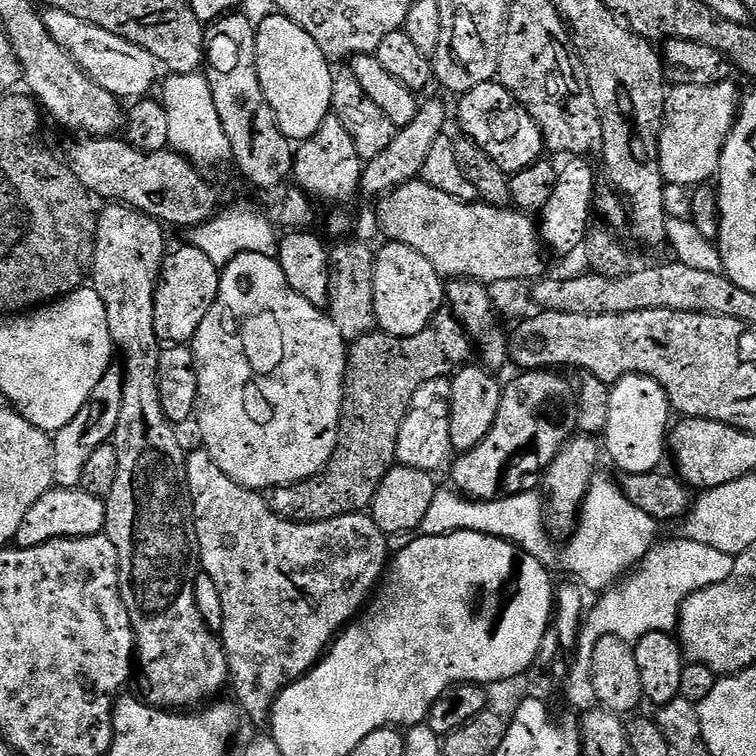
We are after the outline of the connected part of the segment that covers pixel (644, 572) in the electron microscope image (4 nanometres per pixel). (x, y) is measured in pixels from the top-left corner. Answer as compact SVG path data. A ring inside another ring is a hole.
M683 538L663 540L653 545L639 567L623 583L609 588L593 608L591 605L587 609L574 649L575 656L572 656L564 682L568 682L564 686L564 692L569 702L580 712L594 711L598 706L591 677L594 649L603 636L622 638L626 643L635 645L646 634L675 629L679 625L680 608L686 597L691 592L730 578L736 565L736 557L722 554L722 550L714 550L714 546L702 546L702 542Z

